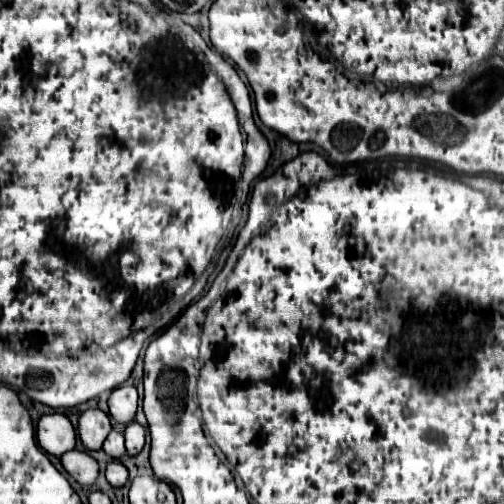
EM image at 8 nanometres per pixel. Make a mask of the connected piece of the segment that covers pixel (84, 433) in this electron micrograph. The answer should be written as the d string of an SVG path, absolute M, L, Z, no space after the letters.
M85 410L79 420L79 438L87 450L101 450L107 434L111 432L109 416L101 410Z

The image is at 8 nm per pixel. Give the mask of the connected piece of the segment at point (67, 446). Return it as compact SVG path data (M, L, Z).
M47 414L39 420L37 440L41 448L57 458L75 448L75 430L67 416L63 414Z

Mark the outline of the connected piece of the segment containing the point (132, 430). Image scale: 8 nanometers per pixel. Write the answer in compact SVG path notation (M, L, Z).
M131 422L125 428L125 446L127 446L129 456L137 456L143 450L143 446L145 446L145 430L137 422Z

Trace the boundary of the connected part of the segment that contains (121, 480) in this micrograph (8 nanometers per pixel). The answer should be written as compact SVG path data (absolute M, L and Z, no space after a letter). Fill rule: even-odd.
M115 460L115 462L111 462L107 466L105 476L107 476L109 484L115 486L115 488L123 488L127 484L127 480L129 480L129 472L127 472L127 468L119 460Z

